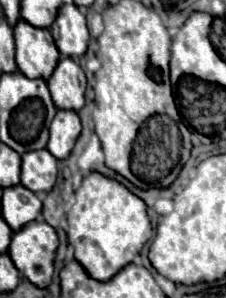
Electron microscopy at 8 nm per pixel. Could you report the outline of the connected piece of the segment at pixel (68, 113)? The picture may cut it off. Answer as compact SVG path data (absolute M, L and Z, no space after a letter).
M58 110L52 124L50 124L50 140L48 152L56 156L56 160L66 160L82 132L82 124L76 112L72 110Z

